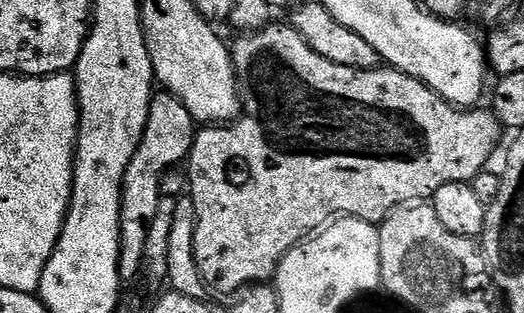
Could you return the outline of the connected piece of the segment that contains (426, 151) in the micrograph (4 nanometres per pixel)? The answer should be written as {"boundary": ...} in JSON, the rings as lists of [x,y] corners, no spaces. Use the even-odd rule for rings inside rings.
{"boundary":[[[270,24],[267,28],[256,30],[254,34],[240,35],[236,40],[237,43],[232,43],[231,53],[233,56],[233,70],[237,74],[237,89],[243,99],[241,103],[241,112],[239,117],[228,124],[209,124],[204,128],[198,129],[193,136],[193,147],[189,149],[189,156],[187,159],[187,167],[189,166],[189,190],[187,190],[188,197],[193,200],[193,217],[195,219],[193,224],[193,259],[197,265],[197,270],[201,273],[201,280],[205,283],[210,291],[222,290],[225,294],[236,295],[238,292],[244,291],[246,288],[256,286],[258,284],[265,284],[270,281],[277,273],[277,266],[283,260],[283,256],[287,256],[287,252],[291,248],[295,248],[300,242],[306,241],[310,236],[316,235],[330,220],[336,219],[338,216],[348,216],[351,218],[358,218],[364,222],[371,222],[380,224],[398,208],[404,208],[410,204],[421,204],[426,200],[432,199],[435,192],[439,192],[439,188],[443,188],[443,184],[455,184],[456,182],[472,183],[476,174],[481,173],[490,165],[489,157],[497,150],[497,141],[503,135],[503,127],[501,121],[495,117],[492,109],[485,108],[469,108],[462,112],[458,107],[451,106],[444,102],[442,98],[431,88],[427,88],[419,80],[415,80],[411,76],[407,76],[403,72],[394,70],[392,68],[378,68],[375,70],[360,70],[359,68],[347,68],[343,64],[331,64],[331,60],[323,60],[323,56],[319,56],[319,52],[315,52],[310,48],[309,42],[303,40],[303,36],[299,36],[299,32],[293,29],[292,25],[285,24],[285,26],[277,26],[278,24]]]}

